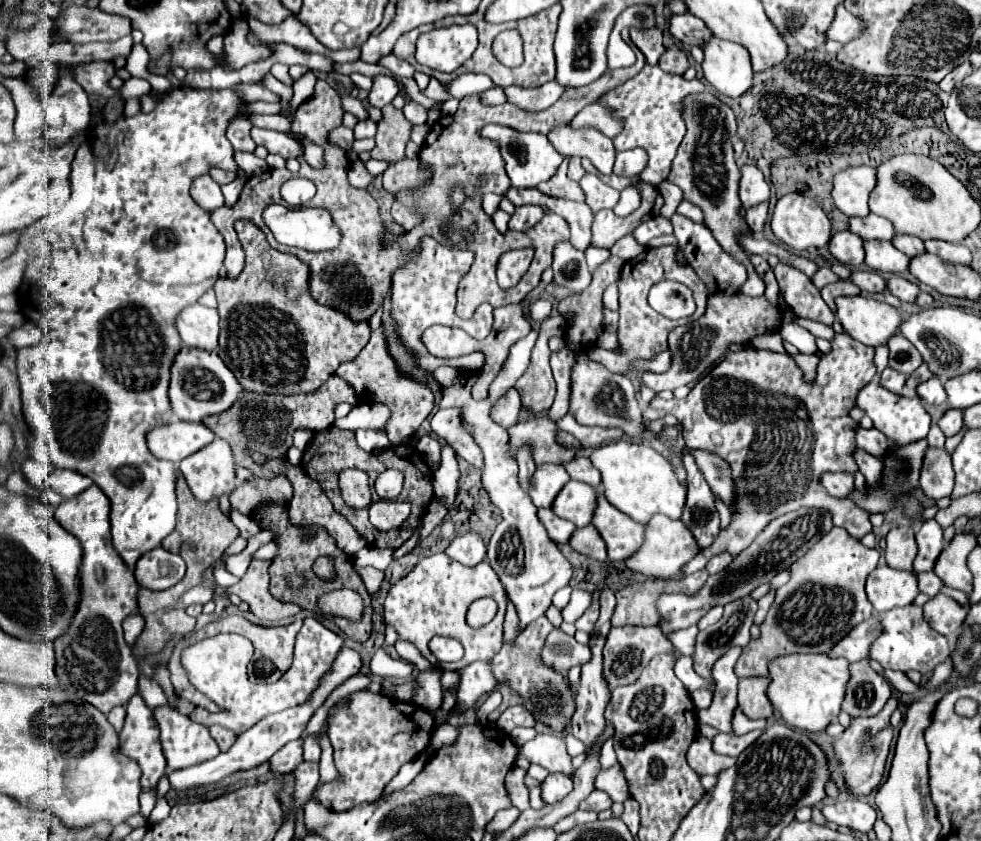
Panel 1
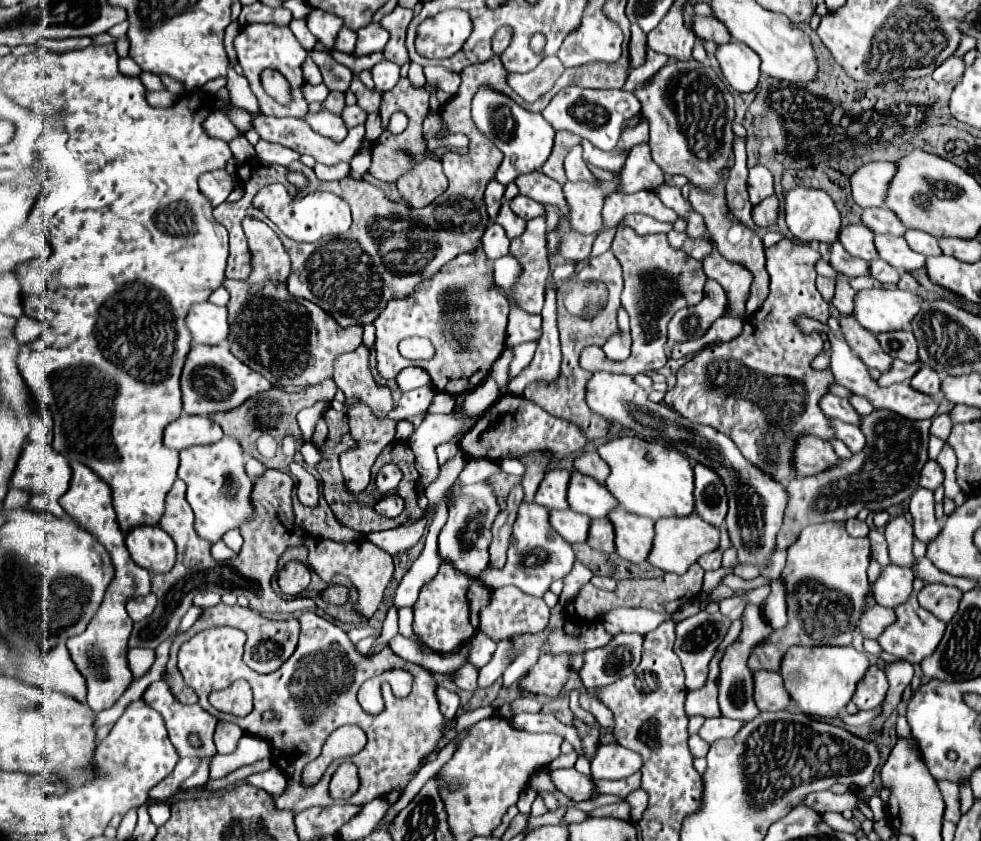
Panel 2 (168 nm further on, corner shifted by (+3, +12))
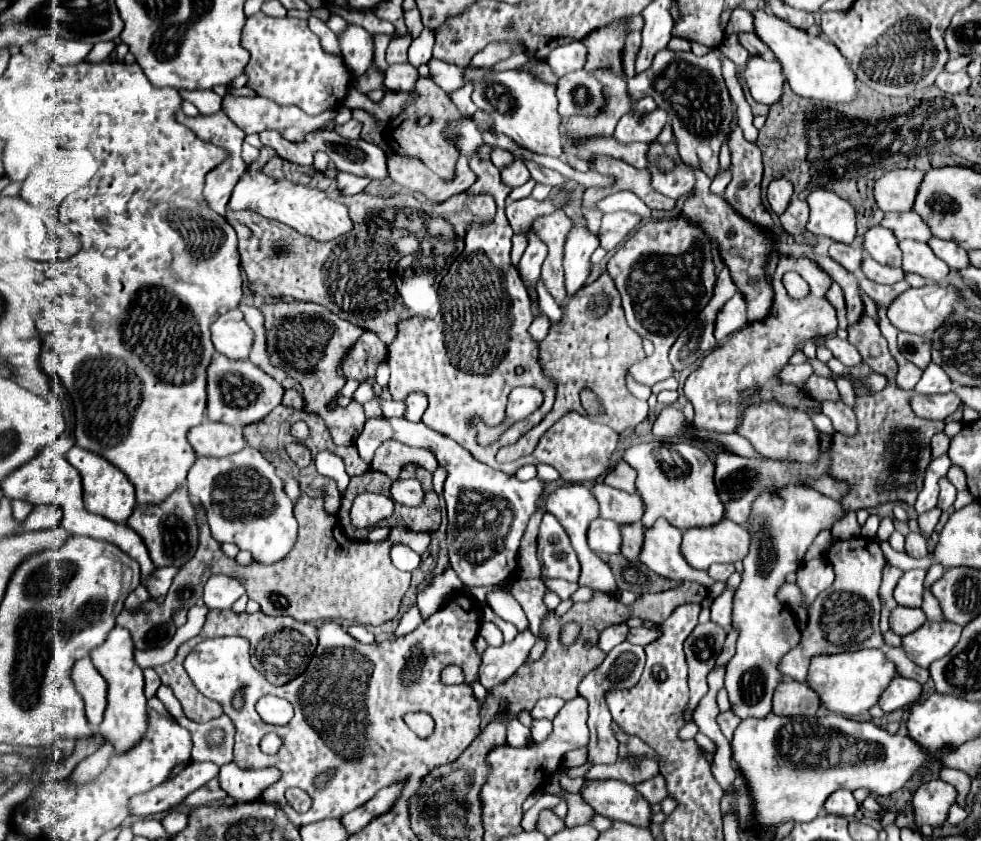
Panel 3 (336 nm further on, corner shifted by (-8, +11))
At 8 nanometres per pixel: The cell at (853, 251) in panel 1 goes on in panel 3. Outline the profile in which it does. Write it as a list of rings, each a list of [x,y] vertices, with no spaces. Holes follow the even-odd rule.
[[[877,225],[867,231],[863,239],[865,251],[881,265],[889,267],[901,267],[901,249],[899,239],[893,235],[893,231]]]

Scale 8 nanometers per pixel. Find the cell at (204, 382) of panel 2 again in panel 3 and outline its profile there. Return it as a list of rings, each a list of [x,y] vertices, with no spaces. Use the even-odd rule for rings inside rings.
[[[215,353],[207,373],[207,395],[207,417],[211,421],[233,427],[247,427],[265,419],[265,415],[269,415],[269,411],[281,403],[283,387],[251,361],[231,361],[225,355]]]

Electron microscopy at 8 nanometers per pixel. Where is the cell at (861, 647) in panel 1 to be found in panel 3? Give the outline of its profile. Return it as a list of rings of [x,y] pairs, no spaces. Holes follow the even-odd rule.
[[[895,607],[889,617],[889,627],[899,633],[907,635],[913,633],[917,627],[921,627],[927,621],[923,609],[913,609],[913,607]]]

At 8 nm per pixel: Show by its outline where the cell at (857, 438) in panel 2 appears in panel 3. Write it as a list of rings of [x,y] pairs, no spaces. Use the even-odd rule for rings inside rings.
[[[843,401],[821,403],[821,413],[831,419],[835,431],[845,433],[845,435],[853,435],[857,431],[857,421],[855,421],[853,409],[847,407]]]

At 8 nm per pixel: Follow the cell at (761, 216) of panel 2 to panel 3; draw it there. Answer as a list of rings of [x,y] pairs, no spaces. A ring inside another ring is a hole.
[[[793,197],[789,209],[779,217],[781,227],[789,235],[801,235],[805,231],[805,223],[809,219],[809,203],[801,201],[799,197]]]

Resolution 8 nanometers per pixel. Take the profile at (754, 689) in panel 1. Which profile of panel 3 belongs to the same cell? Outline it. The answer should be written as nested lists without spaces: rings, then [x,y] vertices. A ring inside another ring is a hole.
[[[785,677],[773,697],[773,713],[777,715],[817,715],[821,701],[817,693],[805,685]]]

